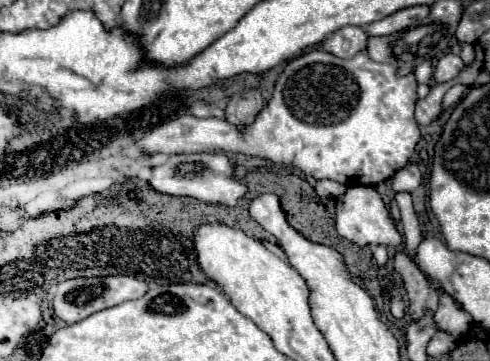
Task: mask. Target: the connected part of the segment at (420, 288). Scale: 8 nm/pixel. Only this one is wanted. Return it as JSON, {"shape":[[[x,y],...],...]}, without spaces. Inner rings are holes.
{"shape":[[[397,252],[393,260],[393,270],[401,276],[403,286],[409,298],[409,316],[421,318],[425,310],[437,310],[439,306],[439,290],[431,286],[427,276],[413,264],[413,260],[405,252]]]}

